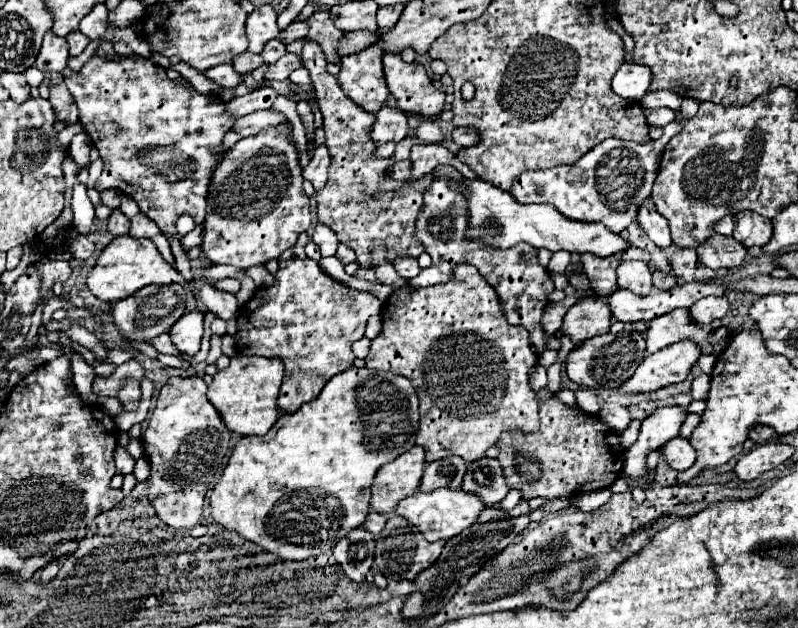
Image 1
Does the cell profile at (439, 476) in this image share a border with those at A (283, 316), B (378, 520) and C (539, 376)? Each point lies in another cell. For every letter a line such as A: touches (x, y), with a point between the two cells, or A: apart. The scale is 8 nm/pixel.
A: apart
B: apart
C: apart

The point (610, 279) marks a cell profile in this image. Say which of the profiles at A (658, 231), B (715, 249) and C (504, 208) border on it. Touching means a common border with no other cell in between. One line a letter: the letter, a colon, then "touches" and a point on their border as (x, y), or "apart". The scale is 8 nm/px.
A: apart
B: apart
C: touches (599, 256)

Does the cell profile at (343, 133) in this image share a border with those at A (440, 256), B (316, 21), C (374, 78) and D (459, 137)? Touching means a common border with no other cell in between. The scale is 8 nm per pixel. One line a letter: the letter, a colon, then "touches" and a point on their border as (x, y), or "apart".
A: touches (420, 210)
B: touches (320, 47)
C: touches (352, 99)
D: apart

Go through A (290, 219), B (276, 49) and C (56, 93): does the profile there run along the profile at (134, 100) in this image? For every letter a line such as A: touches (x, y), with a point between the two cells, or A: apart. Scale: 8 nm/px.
A: touches (208, 186)
B: apart
C: touches (72, 96)

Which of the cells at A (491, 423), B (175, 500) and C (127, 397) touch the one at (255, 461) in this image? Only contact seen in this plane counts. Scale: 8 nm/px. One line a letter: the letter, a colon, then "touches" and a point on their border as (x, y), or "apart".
A: touches (412, 387)
B: touches (219, 477)
C: apart

